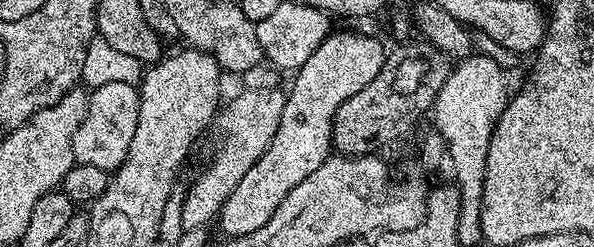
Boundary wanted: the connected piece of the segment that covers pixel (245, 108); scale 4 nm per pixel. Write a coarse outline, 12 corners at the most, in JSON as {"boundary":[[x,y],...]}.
{"boundary":[[287,92],[219,110],[214,160],[185,188],[185,230],[213,224],[276,136]]}

